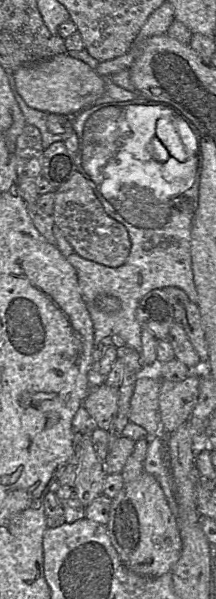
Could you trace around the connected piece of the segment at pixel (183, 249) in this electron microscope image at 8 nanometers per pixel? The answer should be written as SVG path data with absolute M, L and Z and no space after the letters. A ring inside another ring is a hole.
M103 77L105 91L91 106L82 109L71 116L72 128L78 137L78 148L75 154L76 170L81 172L89 181L105 212L123 224L128 231L131 248L125 263L112 268L87 260L72 253L66 257L74 267L80 294L86 304L93 322L94 346L110 345L111 337L119 335L126 346L141 353L142 327L136 319L136 308L141 298L153 289L163 289L173 286L182 289L189 300L197 305L198 294L194 284L191 258L191 228L199 197L199 144L200 134L190 128L187 121L174 109L165 103L140 100L138 93L130 92L115 85L110 77ZM164 116L173 116L173 124L168 123L156 134L156 122ZM157 136L168 150L170 157L166 162L156 161L148 151L151 139ZM98 295L111 295L120 300L120 309L113 314L97 310L94 301Z

